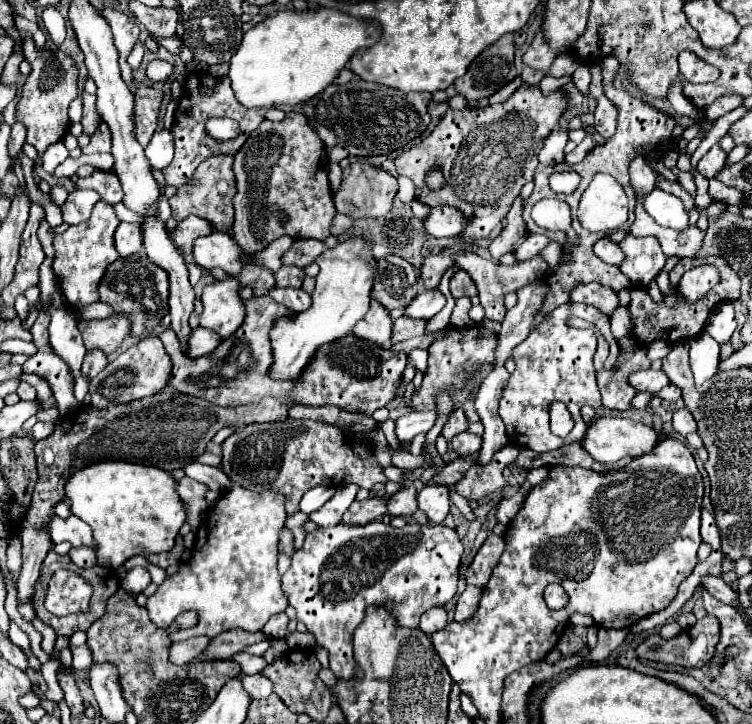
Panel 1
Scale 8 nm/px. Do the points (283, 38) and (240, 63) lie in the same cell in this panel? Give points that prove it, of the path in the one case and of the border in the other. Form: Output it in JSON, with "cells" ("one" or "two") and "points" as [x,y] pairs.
{"cells":"one","points":[[261,55]]}

